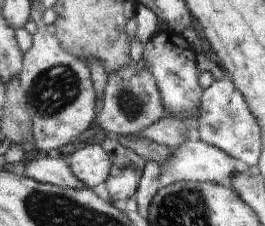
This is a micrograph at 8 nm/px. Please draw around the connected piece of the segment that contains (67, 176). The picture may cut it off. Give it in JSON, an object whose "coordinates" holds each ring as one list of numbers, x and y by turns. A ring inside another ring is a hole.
{"coordinates":[[35,155,24,158,25,170,28,178,43,184,52,184,61,188,81,190,87,185,78,179,64,159,43,157,37,159]]}

